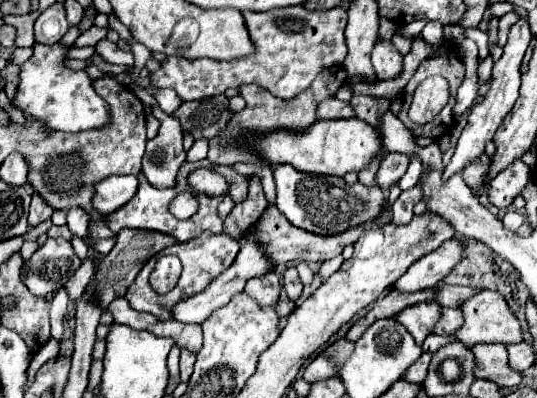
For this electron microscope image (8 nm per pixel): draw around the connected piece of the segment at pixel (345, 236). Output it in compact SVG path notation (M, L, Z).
M389 201L381 207L381 213L377 219L369 221L369 223L363 223L363 225L357 225L353 229L347 229L343 233L337 233L337 235L317 235L317 233L307 233L305 229L299 229L295 225L291 225L273 205L263 213L263 217L259 219L259 223L255 225L255 233L253 233L253 239L259 241L263 247L265 247L265 253L269 259L273 259L275 263L285 263L285 261L307 261L307 263L323 263L323 261L329 261L337 255L341 255L343 247L345 245L353 245L363 231L371 229L371 227L383 227L387 225L387 221L391 219L391 211L389 211Z

